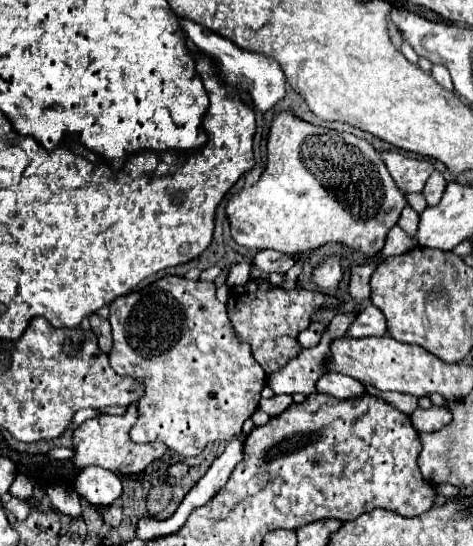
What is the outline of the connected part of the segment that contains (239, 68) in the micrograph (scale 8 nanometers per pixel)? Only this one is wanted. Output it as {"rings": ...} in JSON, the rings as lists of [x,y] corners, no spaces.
{"rings":[[[180,19],[180,27],[184,31],[184,35],[196,45],[198,51],[214,57],[214,61],[218,63],[218,69],[220,69],[220,77],[230,83],[230,85],[236,85],[236,87],[242,87],[246,91],[250,91],[252,95],[252,101],[254,105],[258,107],[258,111],[266,113],[270,111],[278,101],[284,99],[286,95],[286,79],[284,79],[284,73],[280,69],[280,65],[270,59],[270,57],[264,57],[260,53],[250,53],[250,51],[244,51],[240,47],[236,47],[232,41],[216,35],[214,31],[198,25],[198,23],[192,23],[188,19]]]}

